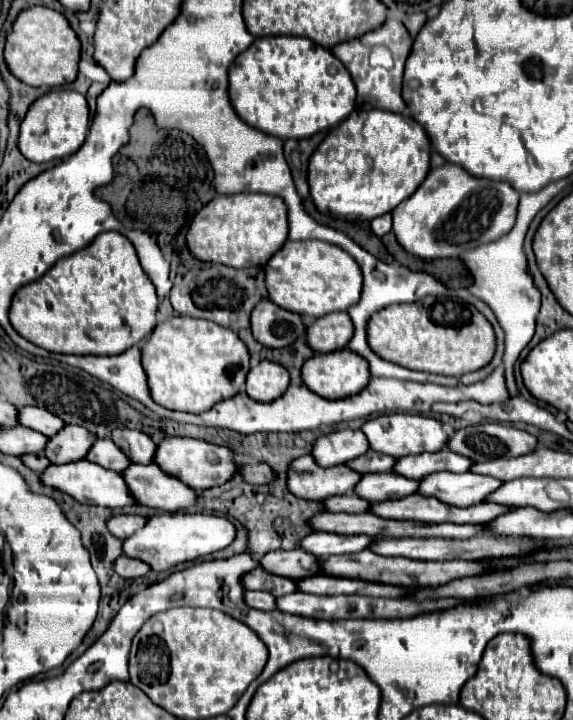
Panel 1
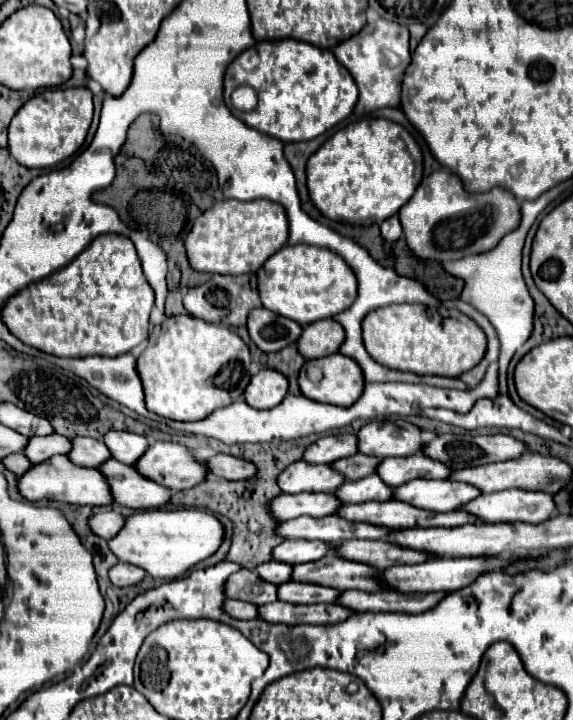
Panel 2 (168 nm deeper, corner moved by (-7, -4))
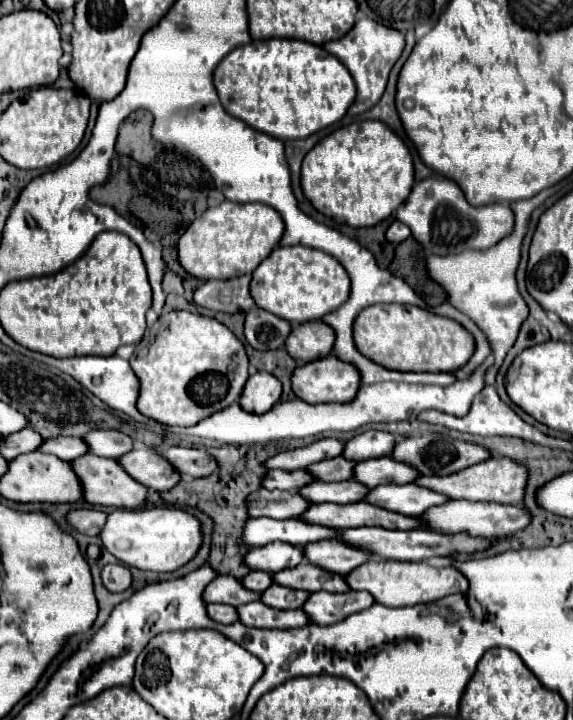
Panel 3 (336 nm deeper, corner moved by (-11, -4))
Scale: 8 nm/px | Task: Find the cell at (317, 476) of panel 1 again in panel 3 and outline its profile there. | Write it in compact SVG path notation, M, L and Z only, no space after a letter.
M271 469L263 481L265 489L279 489L279 491L299 491L301 487L313 483L315 477L307 469Z

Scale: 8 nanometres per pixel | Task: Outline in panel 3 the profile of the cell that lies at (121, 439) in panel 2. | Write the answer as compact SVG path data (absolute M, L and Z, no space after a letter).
M91 431L85 441L91 445L91 453L99 457L119 459L133 449L133 439L121 431Z

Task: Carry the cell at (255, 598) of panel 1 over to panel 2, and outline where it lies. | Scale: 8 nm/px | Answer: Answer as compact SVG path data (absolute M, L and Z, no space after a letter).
M227 599L223 603L223 611L235 619L257 619L257 607L251 603L243 603L243 601Z

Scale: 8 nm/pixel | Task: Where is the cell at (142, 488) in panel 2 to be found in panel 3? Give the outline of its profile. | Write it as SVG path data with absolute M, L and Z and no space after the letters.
M87 453L87 457L79 457L79 461L71 463L75 473L79 473L85 489L85 501L91 505L105 505L105 507L123 507L123 509L137 509L147 501L149 489L135 481L115 459L97 457Z

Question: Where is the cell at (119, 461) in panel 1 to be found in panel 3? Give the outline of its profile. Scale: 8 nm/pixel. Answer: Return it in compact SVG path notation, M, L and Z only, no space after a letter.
M55 437L45 439L41 451L57 455L63 461L75 461L77 457L89 453L89 445L85 443L83 437Z

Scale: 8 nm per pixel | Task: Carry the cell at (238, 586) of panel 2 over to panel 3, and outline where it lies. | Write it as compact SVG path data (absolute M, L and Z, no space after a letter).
M219 575L215 577L215 581L207 585L205 601L207 603L227 603L227 605L239 607L251 601L261 601L261 593L247 589L237 577Z

